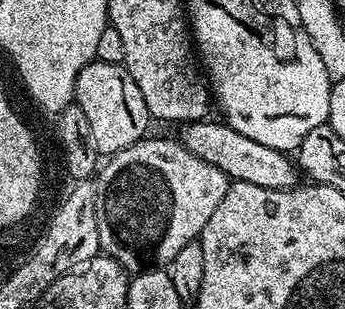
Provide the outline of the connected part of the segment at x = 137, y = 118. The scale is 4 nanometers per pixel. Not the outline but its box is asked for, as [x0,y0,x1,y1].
[74,58,152,154]

